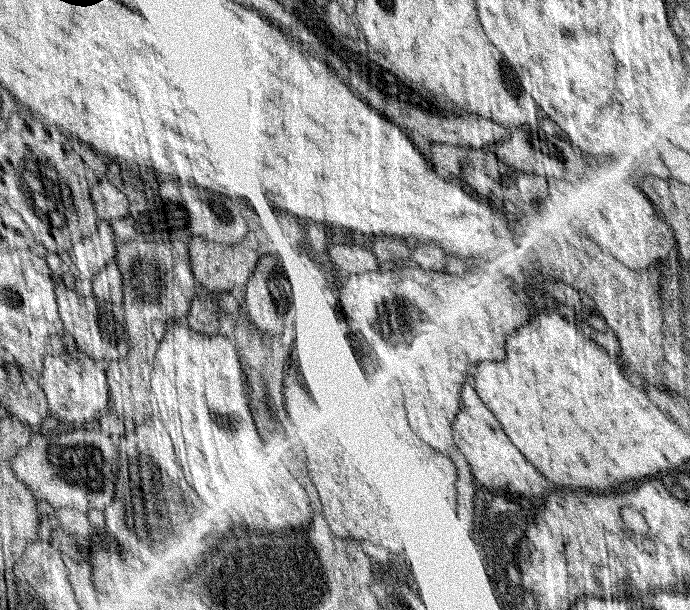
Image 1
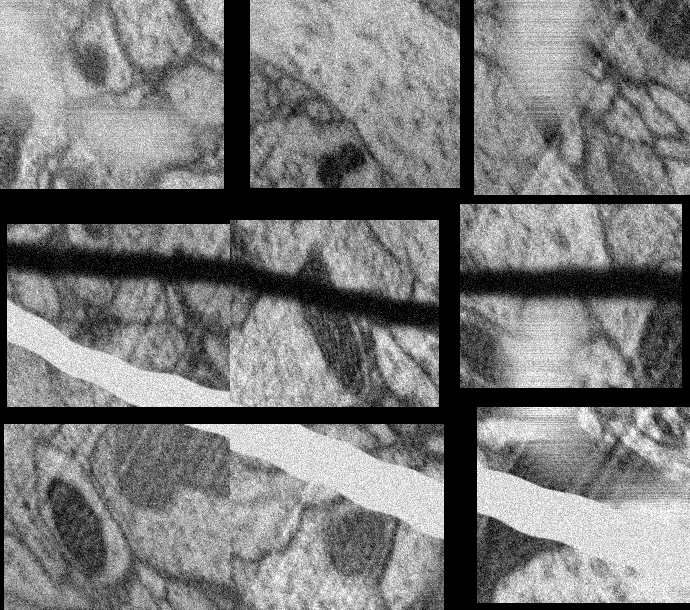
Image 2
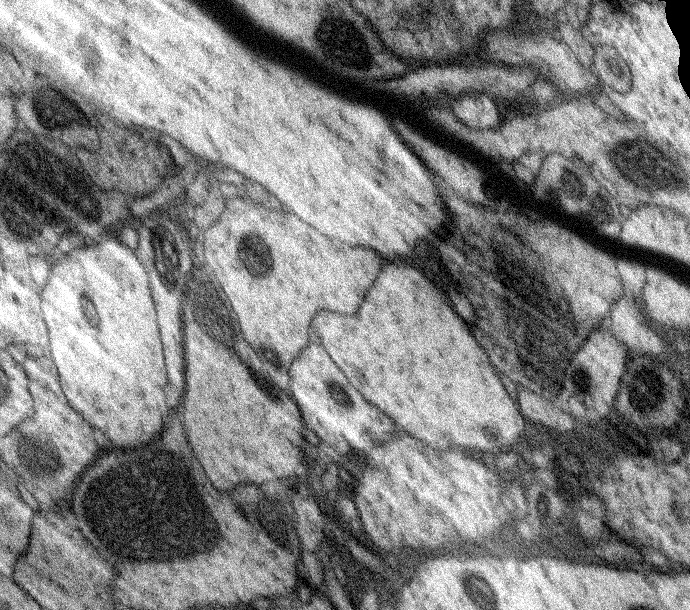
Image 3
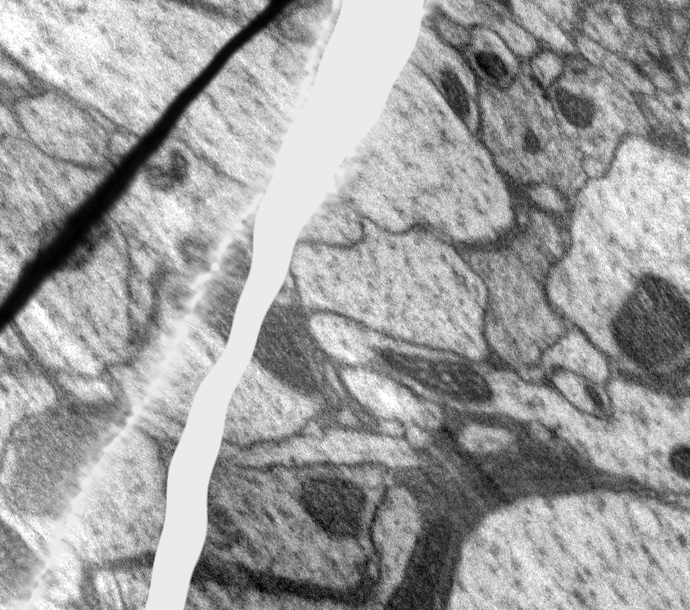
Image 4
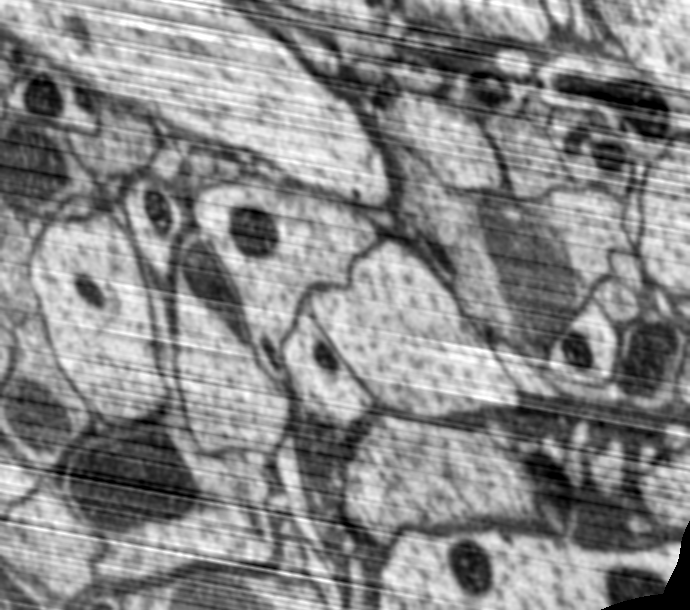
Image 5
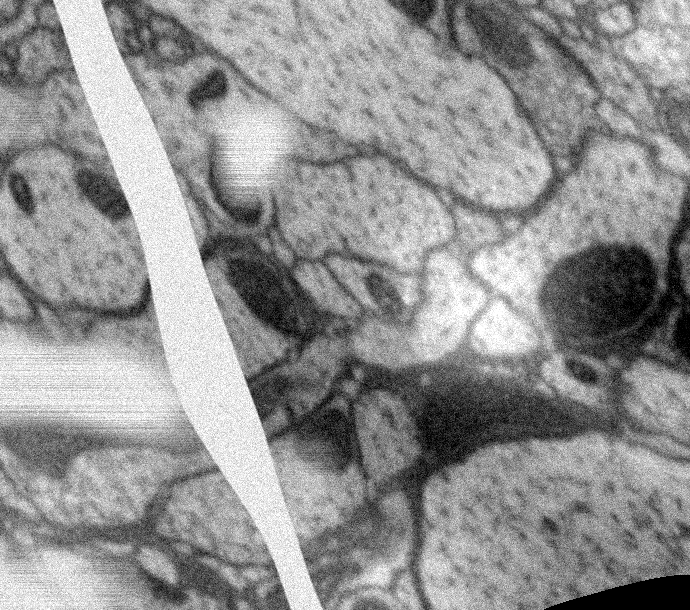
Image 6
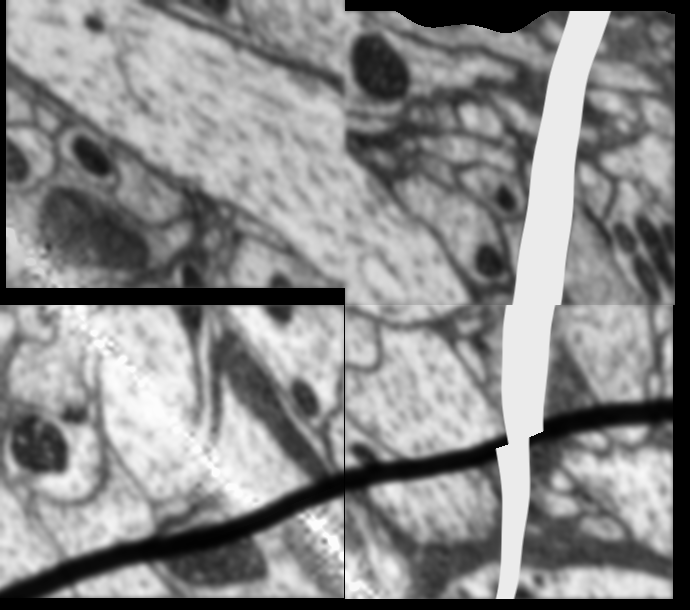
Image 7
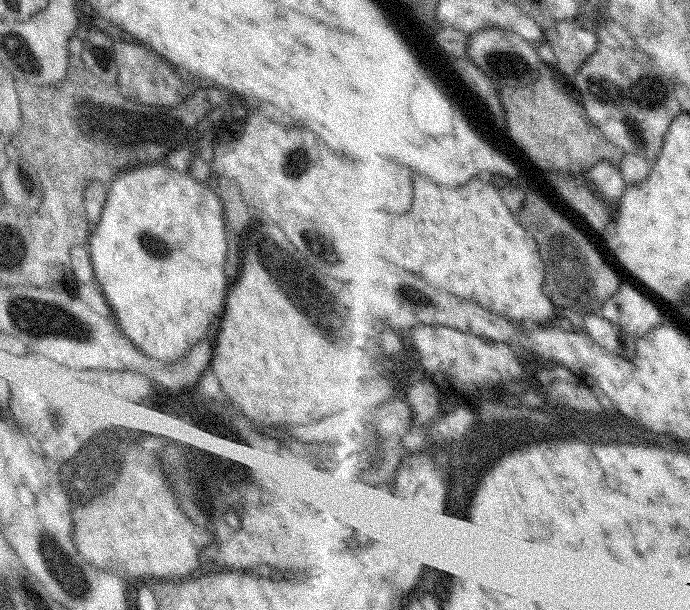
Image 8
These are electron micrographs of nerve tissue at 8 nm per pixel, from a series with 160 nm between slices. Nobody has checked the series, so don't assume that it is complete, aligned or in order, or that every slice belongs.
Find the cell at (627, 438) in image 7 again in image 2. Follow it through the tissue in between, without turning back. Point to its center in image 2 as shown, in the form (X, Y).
(599, 366)

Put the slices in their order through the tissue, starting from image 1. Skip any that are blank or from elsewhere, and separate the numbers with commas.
1, 5, 3, 7, 8, 4, 2, 6

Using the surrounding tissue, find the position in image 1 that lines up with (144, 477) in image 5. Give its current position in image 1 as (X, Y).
(284, 561)

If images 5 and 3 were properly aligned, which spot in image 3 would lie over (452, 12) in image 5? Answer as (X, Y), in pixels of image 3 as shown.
(444, 82)

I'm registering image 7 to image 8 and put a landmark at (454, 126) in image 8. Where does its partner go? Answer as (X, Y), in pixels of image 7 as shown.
(396, 295)

